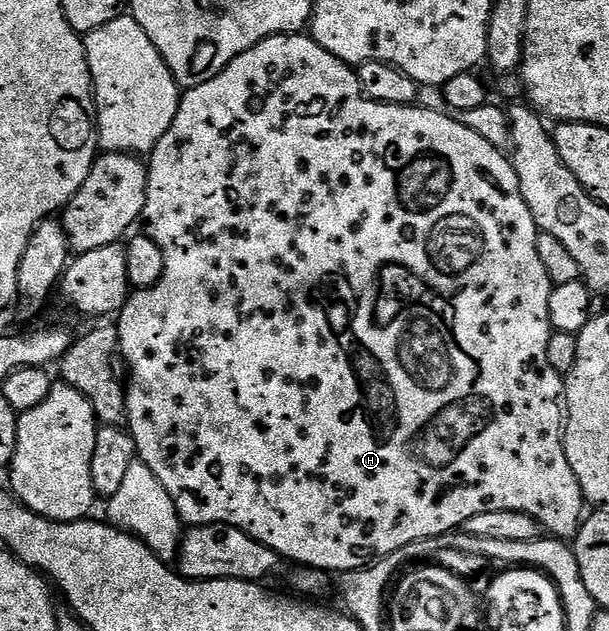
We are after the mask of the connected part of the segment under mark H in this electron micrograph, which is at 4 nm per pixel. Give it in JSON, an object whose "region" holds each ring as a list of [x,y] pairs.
{"region":[[[283,34],[283,35],[281,35],[281,36],[269,36],[269,38],[267,38],[267,40],[261,40],[261,42],[260,42],[260,43],[258,43],[258,44],[257,44],[257,45],[256,45],[256,46],[252,46],[252,47],[251,47],[251,48],[249,48],[249,49],[248,49],[248,50],[244,50],[244,54],[240,54],[240,55],[239,55],[239,56],[238,56],[238,57],[236,57],[236,58],[235,58],[235,60],[233,60],[233,62],[231,62],[231,64],[230,64],[230,65],[228,65],[228,67],[227,67],[227,68],[225,68],[225,69],[224,69],[224,70],[223,70],[223,71],[222,71],[222,72],[221,72],[221,73],[220,73],[220,74],[216,74],[216,78],[212,78],[212,79],[211,79],[211,80],[209,80],[209,81],[208,81],[208,82],[204,82],[204,83],[203,83],[203,84],[198,84],[198,85],[196,85],[196,86],[195,86],[195,88],[186,88],[186,89],[185,89],[185,91],[183,91],[183,92],[182,92],[182,93],[181,93],[181,96],[180,96],[180,99],[179,99],[179,101],[178,101],[178,109],[177,109],[177,110],[176,110],[176,118],[175,118],[175,119],[174,119],[174,121],[173,121],[173,122],[172,122],[172,126],[168,126],[168,134],[164,134],[164,138],[160,138],[160,142],[159,142],[159,143],[158,143],[158,145],[156,145],[156,147],[155,147],[155,148],[154,148],[154,151],[153,151],[153,152],[151,152],[151,153],[149,153],[149,156],[148,156],[148,186],[147,186],[147,187],[146,187],[146,205],[145,205],[145,206],[144,206],[144,210],[143,210],[143,211],[142,211],[142,220],[143,220],[143,221],[144,221],[144,225],[145,225],[145,224],[146,224],[146,228],[144,228],[144,232],[145,232],[145,235],[148,235],[148,236],[150,236],[150,237],[152,237],[152,238],[153,238],[153,240],[154,240],[154,241],[155,241],[155,242],[156,242],[156,246],[160,246],[160,250],[164,250],[164,274],[163,274],[163,275],[162,275],[162,277],[161,277],[161,278],[160,278],[160,282],[156,282],[156,286],[152,286],[152,287],[151,287],[151,288],[140,288],[140,289],[137,289],[137,290],[134,290],[134,291],[131,291],[131,293],[130,293],[130,296],[129,296],[129,298],[127,298],[127,300],[126,300],[126,304],[125,304],[125,306],[124,306],[124,307],[122,307],[122,311],[121,311],[121,312],[119,312],[119,313],[117,313],[117,316],[116,316],[116,323],[117,323],[117,326],[118,326],[118,347],[119,347],[119,349],[120,349],[120,356],[121,356],[121,359],[123,359],[123,358],[124,358],[124,359],[126,359],[126,360],[127,360],[127,362],[128,362],[128,363],[130,363],[130,376],[131,376],[131,378],[132,378],[132,379],[134,379],[134,385],[132,385],[132,386],[131,386],[131,385],[129,385],[129,388],[128,388],[128,391],[127,391],[127,393],[126,393],[126,419],[127,419],[127,421],[128,421],[128,431],[129,431],[129,432],[130,432],[130,433],[131,433],[131,434],[132,434],[132,438],[133,438],[133,439],[134,439],[134,441],[135,441],[135,442],[136,442],[136,446],[137,446],[137,447],[138,447],[138,460],[139,460],[139,461],[141,461],[141,463],[144,463],[144,464],[146,464],[146,465],[147,465],[147,466],[148,466],[148,470],[152,470],[152,474],[153,474],[153,475],[154,475],[154,477],[155,477],[155,478],[157,478],[157,479],[158,479],[158,480],[159,480],[159,482],[160,482],[160,483],[162,483],[162,485],[163,485],[163,486],[164,486],[164,490],[168,490],[168,494],[169,494],[169,495],[170,495],[170,497],[171,497],[171,498],[172,498],[172,502],[173,502],[173,503],[174,503],[174,505],[175,505],[175,506],[176,506],[176,510],[177,510],[177,511],[178,511],[178,517],[179,517],[179,518],[180,518],[180,519],[181,519],[181,520],[182,520],[182,521],[183,521],[183,522],[185,522],[185,523],[186,523],[186,524],[187,524],[187,525],[190,525],[190,526],[201,526],[201,525],[203,525],[203,524],[227,524],[227,525],[228,525],[228,526],[232,526],[232,527],[233,527],[233,528],[239,528],[239,529],[240,529],[240,530],[244,530],[244,534],[248,534],[248,535],[249,535],[249,536],[251,536],[251,537],[252,537],[252,538],[256,538],[256,542],[260,542],[260,543],[261,543],[261,544],[263,544],[263,545],[264,545],[264,546],[268,546],[268,547],[269,547],[269,548],[271,548],[271,549],[272,549],[272,550],[273,550],[273,551],[274,551],[274,553],[275,553],[275,554],[276,554],[276,555],[278,555],[278,556],[279,556],[279,557],[280,557],[280,558],[281,558],[281,559],[282,559],[282,560],[283,560],[283,561],[286,561],[286,560],[295,560],[295,561],[294,561],[294,562],[293,562],[293,563],[294,563],[294,564],[295,564],[295,565],[298,565],[298,566],[305,566],[305,567],[308,567],[308,568],[321,568],[321,569],[322,569],[322,571],[323,571],[323,572],[325,572],[325,573],[327,573],[327,574],[335,574],[335,573],[334,573],[334,572],[338,572],[338,573],[337,573],[337,574],[345,574],[345,573],[348,573],[348,572],[355,572],[355,570],[356,570],[356,569],[358,569],[358,568],[364,568],[364,567],[366,567],[366,565],[367,565],[367,564],[369,564],[369,563],[371,563],[371,561],[373,561],[373,560],[374,560],[374,559],[375,559],[375,558],[381,558],[381,557],[383,557],[383,556],[387,556],[387,555],[388,555],[388,554],[392,554],[392,553],[393,553],[393,552],[395,552],[395,551],[396,551],[396,550],[400,550],[400,549],[401,549],[401,548],[403,548],[403,547],[404,547],[404,546],[408,546],[408,545],[409,545],[409,544],[411,544],[411,543],[412,543],[412,542],[416,542],[416,541],[417,541],[417,540],[427,540],[427,539],[428,539],[428,538],[432,538],[432,537],[433,537],[433,536],[444,536],[444,535],[447,535],[447,534],[449,534],[449,533],[451,533],[451,532],[453,532],[453,531],[455,531],[455,530],[458,530],[458,529],[461,529],[461,528],[462,528],[462,527],[463,527],[463,526],[464,526],[464,525],[466,525],[466,523],[467,523],[467,522],[468,522],[468,518],[476,518],[476,514],[488,514],[488,510],[512,510],[512,511],[513,511],[513,512],[523,512],[523,513],[524,513],[524,514],[528,514],[528,515],[529,515],[529,516],[531,516],[531,517],[532,517],[532,518],[536,518],[536,519],[537,519],[537,520],[538,520],[538,522],[539,522],[539,525],[541,525],[541,527],[542,527],[542,528],[543,528],[543,529],[545,529],[545,531],[546,531],[546,528],[547,528],[547,530],[548,530],[548,531],[550,531],[550,532],[547,532],[547,533],[549,533],[549,535],[550,535],[550,536],[551,536],[551,537],[554,537],[554,538],[557,538],[557,539],[559,539],[559,540],[561,540],[561,541],[563,541],[563,542],[570,542],[570,541],[573,541],[573,539],[574,539],[574,537],[575,537],[575,536],[577,536],[577,534],[578,534],[578,529],[579,529],[579,527],[580,527],[580,521],[581,521],[581,520],[582,520],[582,519],[583,519],[583,516],[584,516],[584,511],[583,511],[583,512],[582,512],[582,504],[583,504],[583,505],[584,505],[584,497],[583,497],[583,494],[582,494],[582,487],[581,487],[581,486],[580,486],[580,482],[579,482],[579,481],[578,481],[578,479],[577,479],[577,478],[576,478],[576,474],[572,474],[572,466],[568,466],[568,454],[567,454],[567,453],[566,453],[566,442],[565,442],[565,439],[564,439],[564,377],[563,377],[563,376],[562,376],[562,375],[560,375],[560,374],[559,374],[559,372],[557,372],[557,371],[556,371],[556,370],[552,370],[552,365],[551,365],[551,364],[550,364],[550,363],[549,363],[549,362],[548,362],[548,342],[549,342],[549,341],[550,341],[550,337],[551,337],[551,335],[552,335],[552,329],[551,329],[551,326],[550,326],[550,315],[549,315],[549,314],[548,314],[548,298],[549,298],[549,297],[550,297],[550,289],[551,289],[551,287],[552,287],[552,285],[551,285],[551,282],[550,282],[550,279],[549,279],[549,278],[548,278],[548,270],[544,270],[544,265],[542,265],[542,264],[541,264],[541,263],[540,263],[540,254],[536,254],[536,242],[537,242],[537,241],[538,241],[538,233],[539,233],[539,231],[538,231],[538,227],[537,227],[537,226],[536,226],[536,222],[535,222],[535,221],[534,221],[534,219],[533,219],[533,218],[532,218],[532,214],[531,214],[531,213],[530,213],[530,211],[529,211],[529,210],[528,210],[528,206],[527,206],[527,205],[526,205],[526,203],[525,203],[525,202],[524,202],[524,198],[523,198],[523,197],[522,197],[522,195],[521,195],[521,194],[520,194],[520,182],[519,182],[519,181],[518,181],[518,179],[517,179],[517,178],[516,178],[516,170],[515,170],[515,169],[514,169],[514,166],[513,166],[513,163],[511,163],[511,161],[510,161],[510,160],[509,160],[509,159],[508,159],[508,156],[507,156],[507,153],[506,153],[506,152],[505,152],[505,151],[503,151],[503,149],[500,149],[500,148],[497,148],[497,147],[496,147],[496,146],[494,146],[494,145],[492,145],[492,143],[491,143],[491,142],[488,142],[488,141],[485,141],[485,140],[484,140],[484,138],[483,138],[483,137],[481,137],[481,136],[480,136],[480,134],[478,134],[478,133],[476,133],[476,131],[475,131],[475,130],[472,130],[472,129],[469,129],[469,128],[468,128],[468,126],[466,126],[466,125],[462,125],[462,124],[461,124],[461,123],[460,123],[460,121],[459,121],[459,120],[458,120],[458,119],[457,119],[457,118],[455,118],[455,117],[454,117],[454,116],[453,116],[453,115],[450,115],[450,114],[447,114],[447,113],[436,113],[436,112],[433,112],[433,111],[432,111],[432,110],[430,110],[430,109],[426,109],[426,108],[421,108],[421,107],[419,107],[419,106],[411,106],[411,105],[409,105],[409,104],[385,104],[385,103],[384,103],[384,102],[380,102],[380,101],[379,101],[379,100],[373,100],[373,99],[372,99],[372,98],[368,98],[368,97],[367,97],[367,96],[365,96],[365,94],[364,94],[364,93],[363,93],[363,92],[362,92],[362,87],[361,87],[361,86],[360,86],[360,82],[359,82],[359,81],[358,81],[358,73],[357,73],[357,71],[355,71],[355,69],[354,69],[354,68],[353,68],[353,67],[351,67],[351,65],[349,65],[349,64],[346,64],[346,63],[345,63],[345,62],[343,62],[343,61],[342,61],[342,60],[341,60],[341,59],[340,59],[340,58],[336,58],[336,57],[335,57],[335,56],[333,56],[333,55],[332,55],[332,54],[328,54],[328,50],[324,50],[324,46],[320,46],[320,45],[319,45],[319,44],[317,44],[317,42],[315,42],[315,41],[314,41],[314,40],[313,40],[313,38],[311,38],[311,37],[310,37],[310,36],[309,36],[309,35],[306,35],[306,34]]]}

